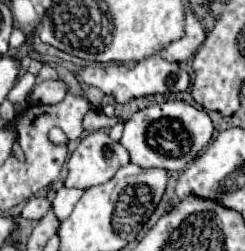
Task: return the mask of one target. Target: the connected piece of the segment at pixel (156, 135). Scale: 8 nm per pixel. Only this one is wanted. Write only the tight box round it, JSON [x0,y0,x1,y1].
[121,100,213,172]

